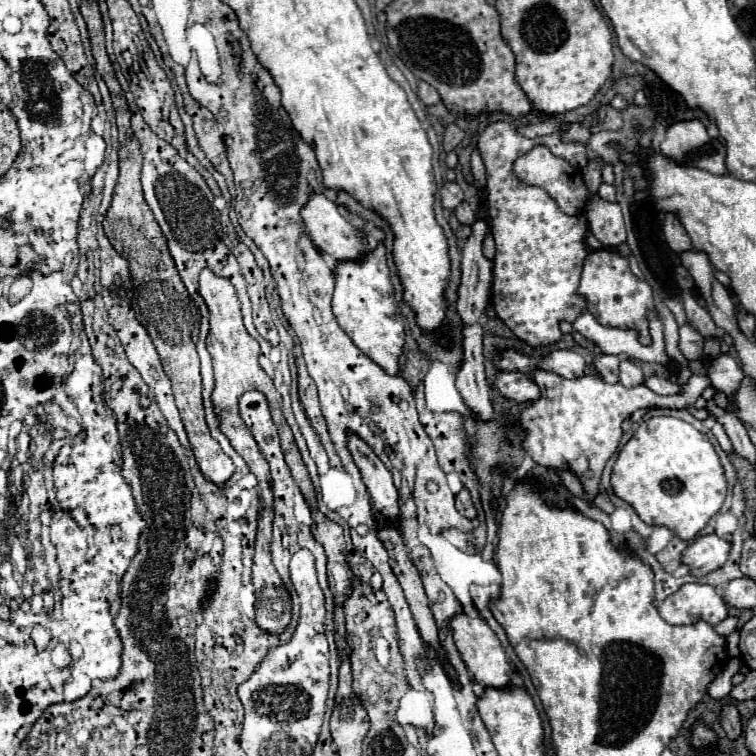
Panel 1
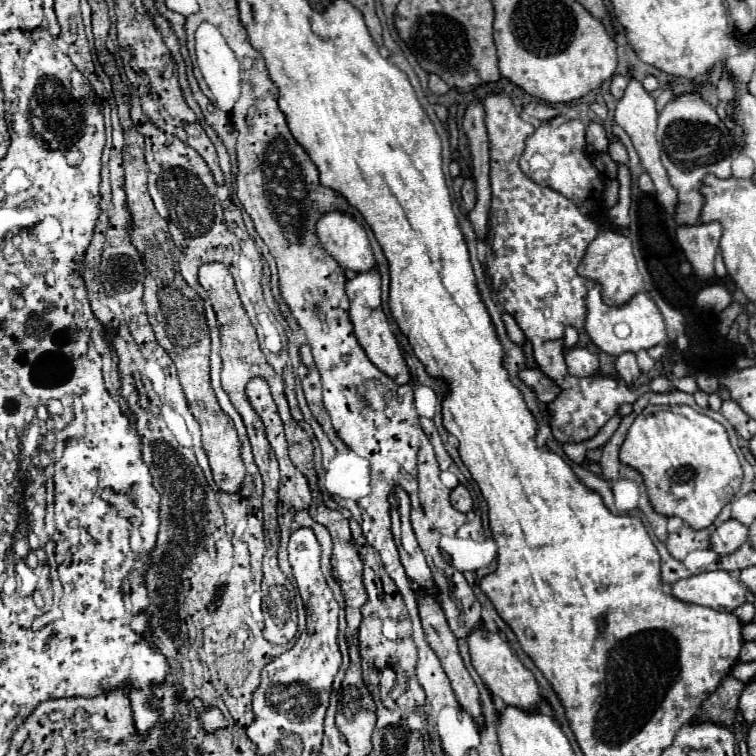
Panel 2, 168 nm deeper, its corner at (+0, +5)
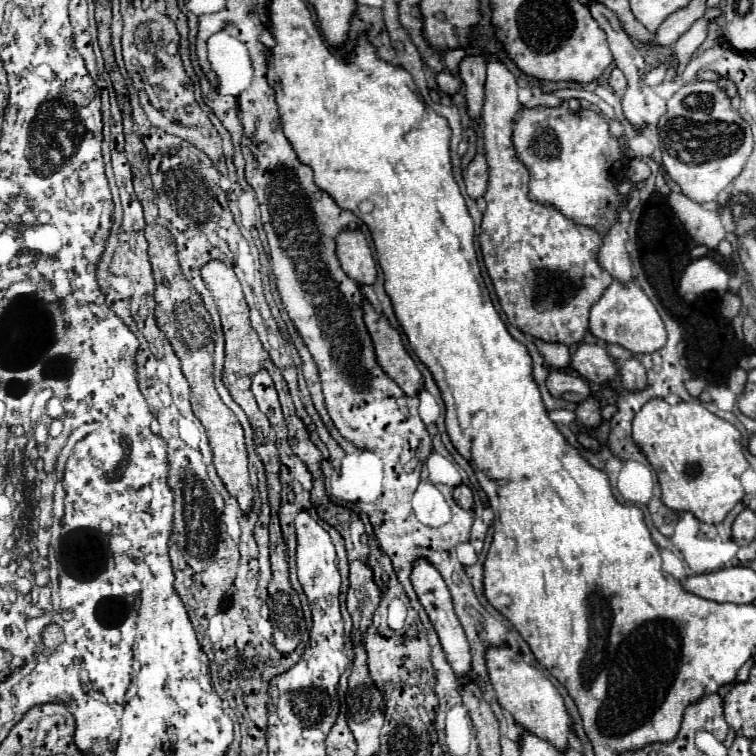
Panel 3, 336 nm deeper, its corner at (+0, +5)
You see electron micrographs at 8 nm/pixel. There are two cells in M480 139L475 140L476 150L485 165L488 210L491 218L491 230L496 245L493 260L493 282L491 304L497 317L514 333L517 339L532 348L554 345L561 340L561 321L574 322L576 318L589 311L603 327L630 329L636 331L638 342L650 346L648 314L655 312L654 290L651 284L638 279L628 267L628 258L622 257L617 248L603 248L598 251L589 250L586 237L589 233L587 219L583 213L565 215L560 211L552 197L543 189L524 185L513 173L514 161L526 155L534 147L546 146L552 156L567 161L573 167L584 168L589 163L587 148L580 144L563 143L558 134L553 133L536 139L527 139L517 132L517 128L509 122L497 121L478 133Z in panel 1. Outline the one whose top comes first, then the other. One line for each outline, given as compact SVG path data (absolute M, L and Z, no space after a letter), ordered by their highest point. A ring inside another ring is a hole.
M497 121L485 127L478 133L480 139L475 140L476 150L485 165L486 190L488 197L488 210L491 218L491 230L496 245L493 260L493 282L491 304L497 317L506 327L514 333L517 339L532 348L554 345L561 340L561 321L574 322L576 318L584 315L585 299L577 294L581 273L589 248L586 237L589 233L587 219L583 213L578 215L565 215L560 211L552 197L543 189L524 185L513 173L514 161L526 155L534 147L546 146L552 156L567 161L573 167L584 168L589 163L590 155L587 148L580 144L563 143L558 134L553 133L536 139L527 139L517 132L517 128L509 122Z
M617 248L589 250L584 260L577 294L585 299L586 311L589 311L600 325L636 331L638 342L650 346L648 314L656 310L654 290L651 284L632 274L628 260L619 254Z

